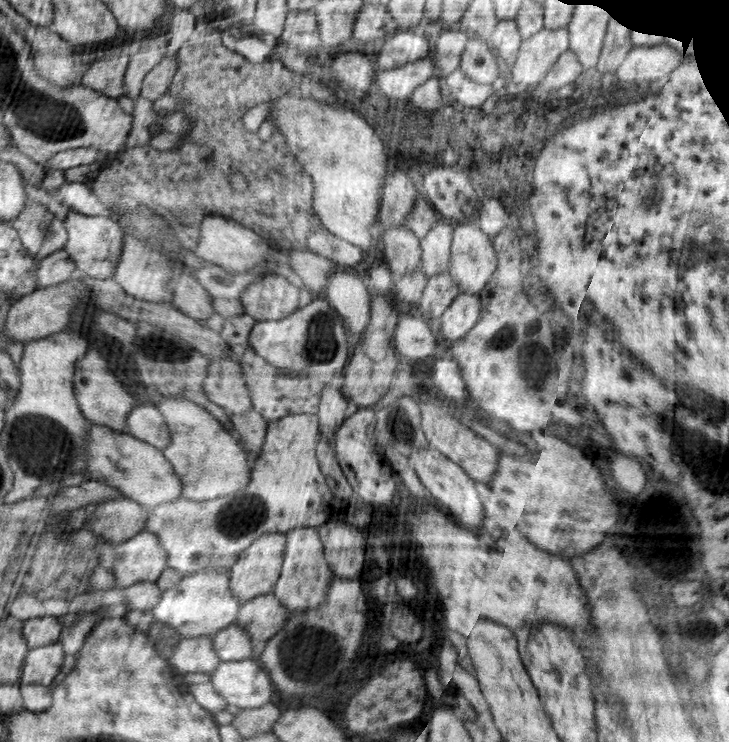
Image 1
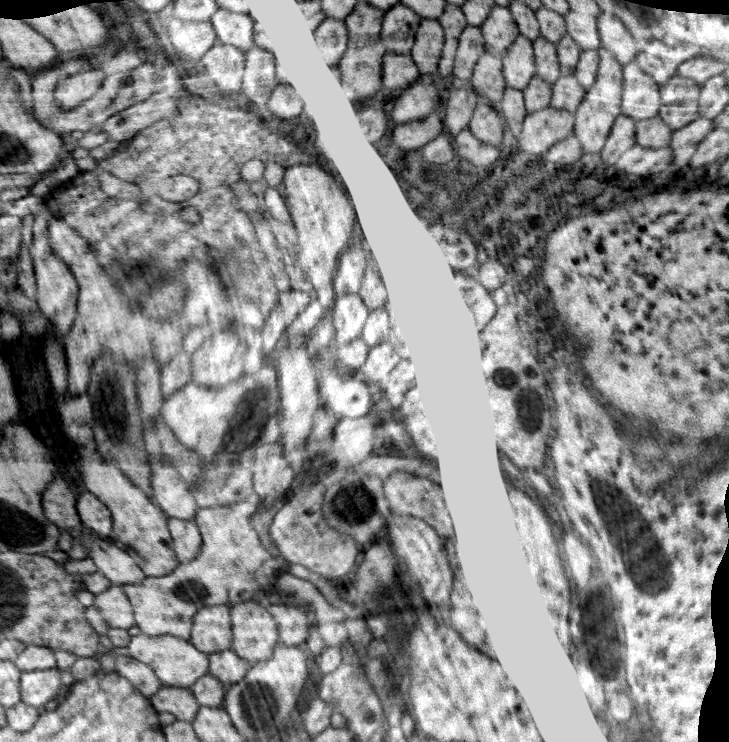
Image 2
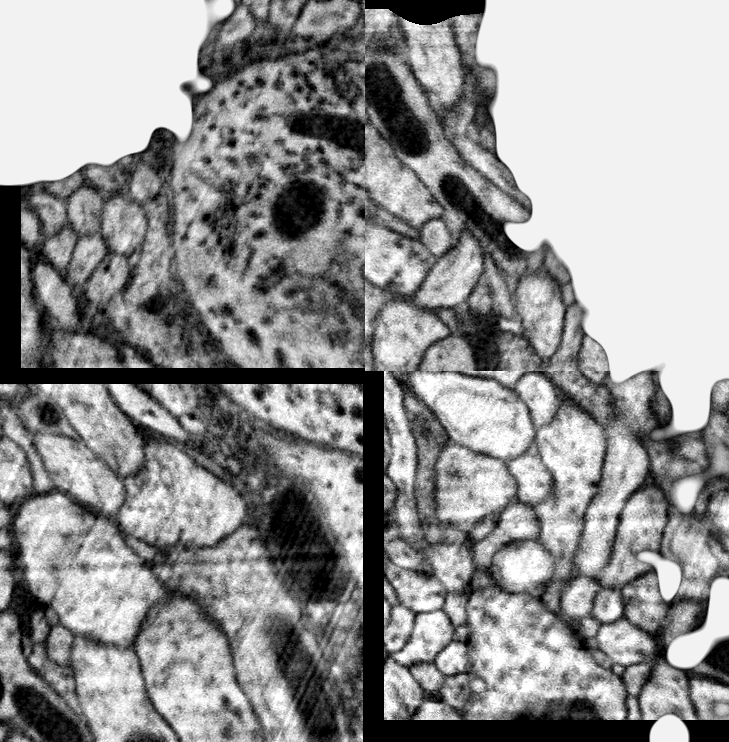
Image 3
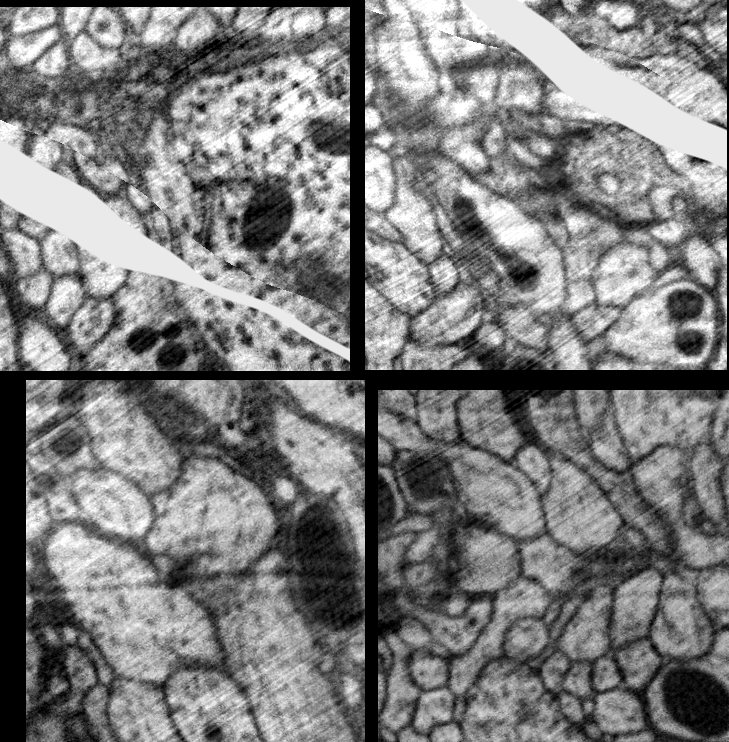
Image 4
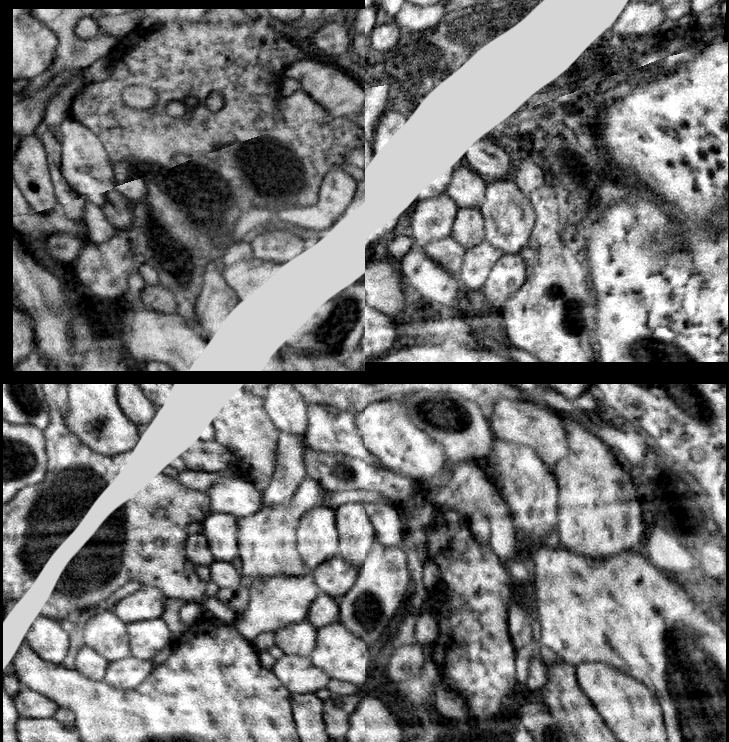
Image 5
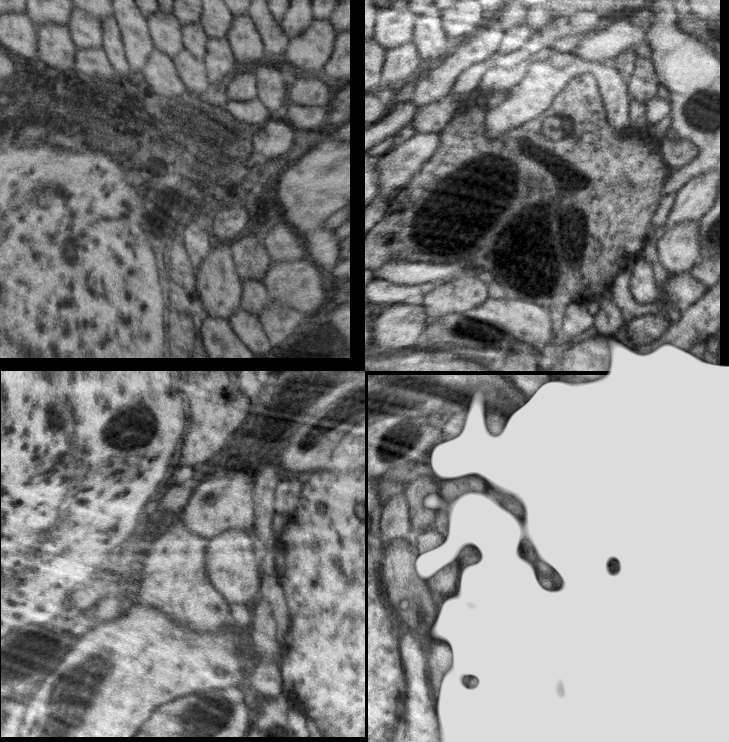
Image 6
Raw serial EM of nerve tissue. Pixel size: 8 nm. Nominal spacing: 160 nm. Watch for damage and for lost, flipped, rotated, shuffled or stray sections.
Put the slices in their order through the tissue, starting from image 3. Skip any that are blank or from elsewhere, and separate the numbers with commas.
3, 4, 1, 2, 5, 6

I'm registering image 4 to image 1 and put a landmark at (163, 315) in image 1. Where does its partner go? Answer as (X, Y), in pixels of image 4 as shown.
(530, 327)

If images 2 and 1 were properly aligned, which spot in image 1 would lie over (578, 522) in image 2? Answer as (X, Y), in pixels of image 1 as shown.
(618, 448)

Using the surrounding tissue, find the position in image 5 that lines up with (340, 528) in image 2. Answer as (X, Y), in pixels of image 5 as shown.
(434, 428)

